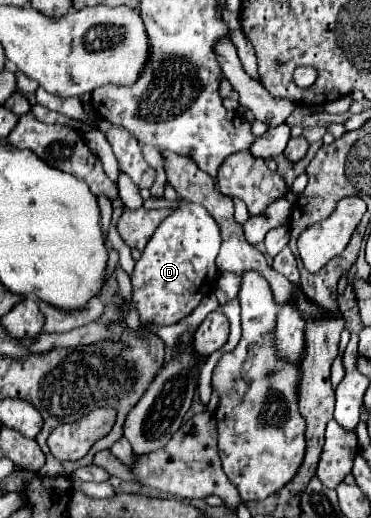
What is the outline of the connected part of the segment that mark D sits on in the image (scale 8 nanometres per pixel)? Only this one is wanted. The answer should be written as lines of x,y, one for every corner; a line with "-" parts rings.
185,203
177,207
167,219
161,221
153,237
149,239
143,257
137,261
135,271
131,275
133,283
133,307
139,311
141,323
155,323
159,327
163,325
175,325
183,317
187,317
199,303
201,299
211,291
211,285
217,281
217,265
215,257
219,253
221,245
221,235
215,219
197,203

